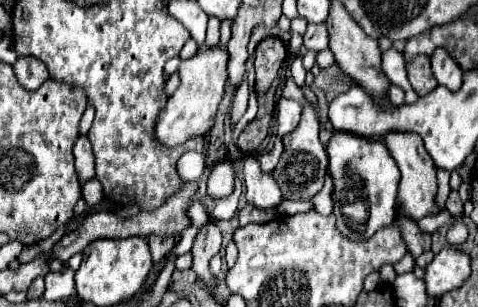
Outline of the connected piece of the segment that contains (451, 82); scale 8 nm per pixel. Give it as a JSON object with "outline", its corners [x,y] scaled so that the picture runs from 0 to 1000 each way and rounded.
{"outline":[[[908,163],[900,202],[916,274],[933,280],[937,293],[958,293],[967,280],[967,221],[941,189],[941,176],[933,176],[933,163]]]}

